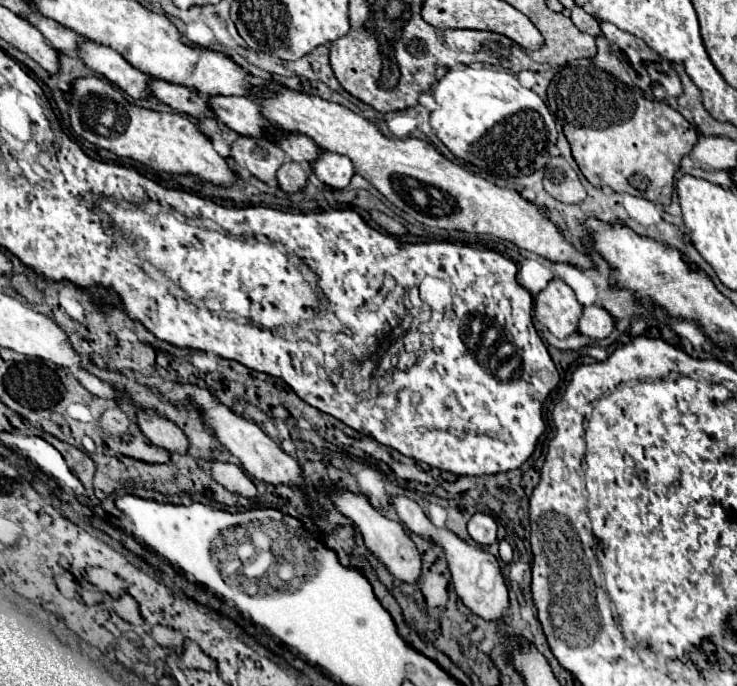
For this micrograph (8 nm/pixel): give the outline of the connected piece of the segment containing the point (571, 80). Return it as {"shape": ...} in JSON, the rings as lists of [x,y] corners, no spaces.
{"shape":[[[563,67],[547,89],[549,109],[559,117],[573,157],[587,181],[599,189],[611,187],[653,203],[669,205],[675,171],[699,139],[679,111],[661,101],[649,101],[613,75],[597,67]]]}

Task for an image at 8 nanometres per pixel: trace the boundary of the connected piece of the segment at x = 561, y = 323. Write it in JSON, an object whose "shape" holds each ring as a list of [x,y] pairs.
{"shape":[[[553,279],[535,299],[535,317],[539,323],[543,323],[555,337],[565,339],[577,331],[577,323],[581,319],[583,305],[577,301],[575,291],[561,279]]]}

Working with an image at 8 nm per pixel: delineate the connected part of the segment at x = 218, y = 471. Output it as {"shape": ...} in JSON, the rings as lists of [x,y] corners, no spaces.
{"shape":[[[217,459],[209,461],[209,473],[211,477],[221,483],[227,491],[239,493],[243,497],[255,497],[257,487],[255,483],[245,475],[245,471],[233,463],[221,463]]]}

